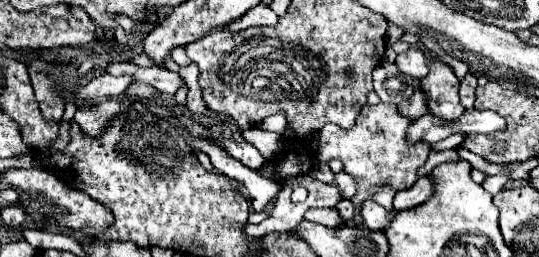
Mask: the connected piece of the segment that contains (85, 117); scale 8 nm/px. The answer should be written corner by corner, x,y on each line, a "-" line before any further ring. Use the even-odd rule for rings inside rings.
107,98
97,106
79,108
75,112
75,116
73,116
73,122
81,128
83,134
87,134
91,138
99,138
105,132
109,120
119,116
121,112
123,112
121,104
117,100
113,100
113,98

